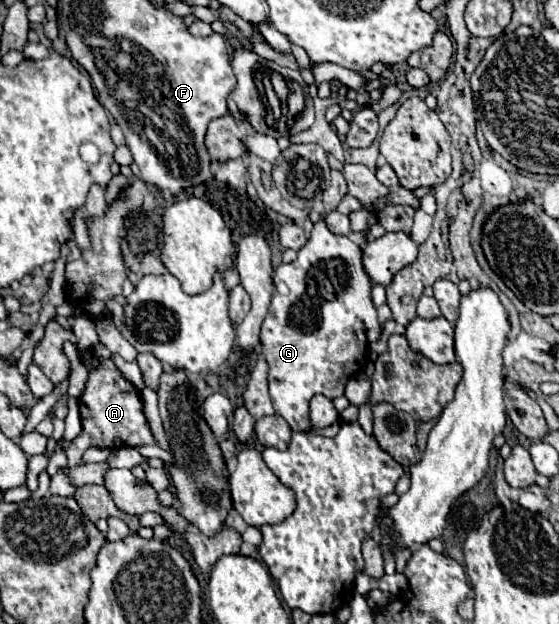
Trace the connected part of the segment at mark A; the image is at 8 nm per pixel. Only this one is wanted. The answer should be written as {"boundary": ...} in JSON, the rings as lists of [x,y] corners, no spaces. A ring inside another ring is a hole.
{"boundary":[[[107,360],[105,364],[91,368],[89,366],[89,380],[85,384],[85,392],[79,400],[79,410],[83,418],[83,430],[81,434],[73,440],[73,444],[65,450],[69,458],[69,466],[79,466],[79,460],[83,452],[89,446],[101,446],[101,448],[125,448],[125,446],[139,446],[139,444],[155,444],[153,434],[147,426],[145,414],[143,414],[143,402],[139,398],[137,388],[129,384],[121,372]]]}

